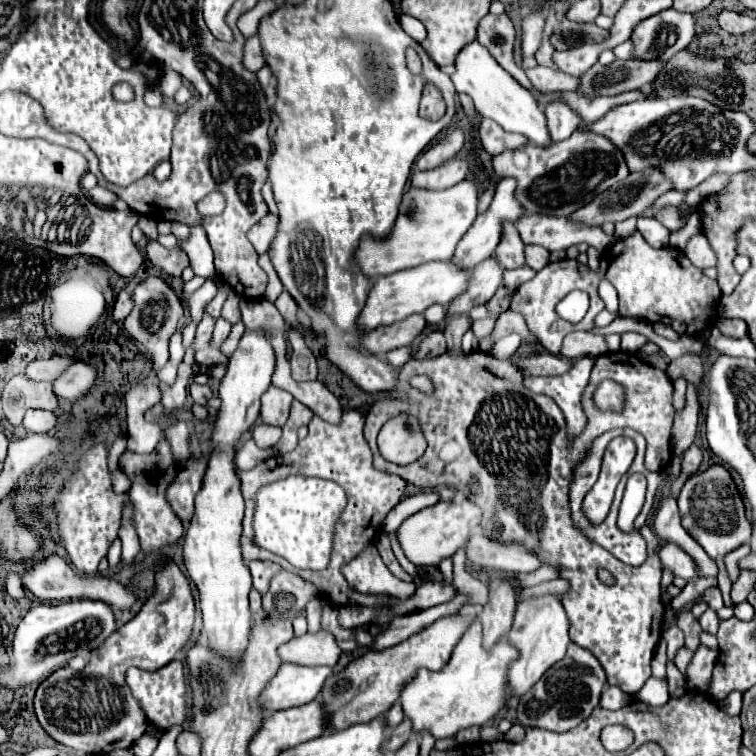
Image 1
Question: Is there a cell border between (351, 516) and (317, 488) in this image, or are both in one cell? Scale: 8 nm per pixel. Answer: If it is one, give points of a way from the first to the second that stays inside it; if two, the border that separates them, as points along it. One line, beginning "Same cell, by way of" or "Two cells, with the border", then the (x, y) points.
Two cells, with the border (335, 528), (341, 510), (344, 510), (345, 504), (347, 504), (345, 491), (333, 481), (315, 477), (304, 477), (303, 475)

